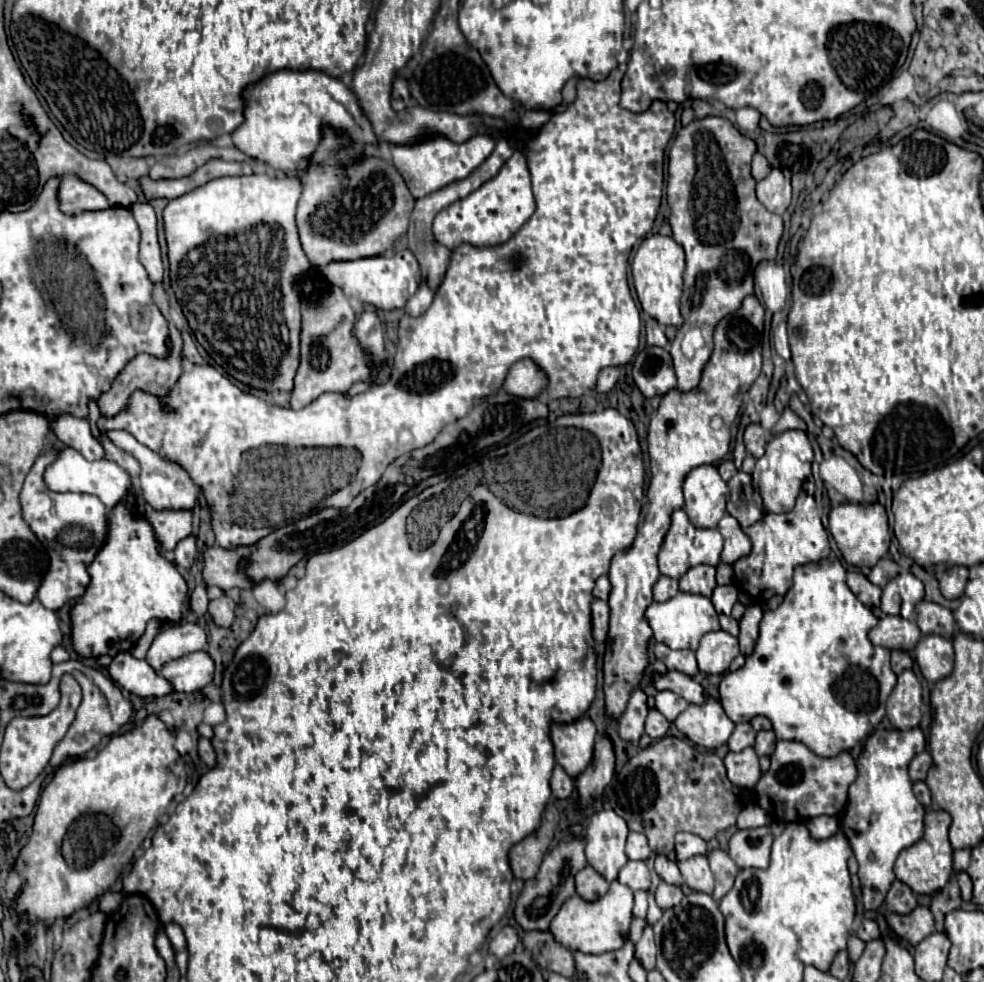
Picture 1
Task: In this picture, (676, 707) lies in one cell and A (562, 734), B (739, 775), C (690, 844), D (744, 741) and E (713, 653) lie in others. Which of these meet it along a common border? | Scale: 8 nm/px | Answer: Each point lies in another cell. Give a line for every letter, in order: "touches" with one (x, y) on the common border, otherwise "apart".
A: apart
B: apart
C: apart
D: apart
E: apart

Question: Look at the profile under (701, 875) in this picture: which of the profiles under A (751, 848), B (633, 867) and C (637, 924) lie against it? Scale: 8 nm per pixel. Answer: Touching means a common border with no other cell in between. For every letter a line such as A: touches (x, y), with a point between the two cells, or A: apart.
A: apart
B: apart
C: apart

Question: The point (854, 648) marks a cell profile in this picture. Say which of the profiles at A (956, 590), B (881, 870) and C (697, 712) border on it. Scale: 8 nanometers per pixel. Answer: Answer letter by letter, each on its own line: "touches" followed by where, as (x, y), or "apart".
A: apart
B: touches (869, 734)
C: touches (725, 712)

